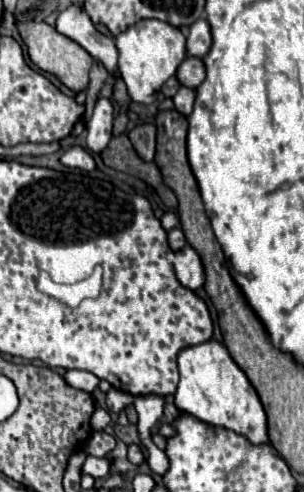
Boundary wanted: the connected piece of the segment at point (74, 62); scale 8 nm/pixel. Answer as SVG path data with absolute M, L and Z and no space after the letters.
M21 22L17 24L21 38L27 46L27 54L31 58L33 64L37 64L41 70L55 74L67 88L75 90L75 92L83 92L89 84L89 68L95 62L89 52L85 48L81 48L77 42L73 42L71 38L59 34L53 26L45 24L45 22Z

